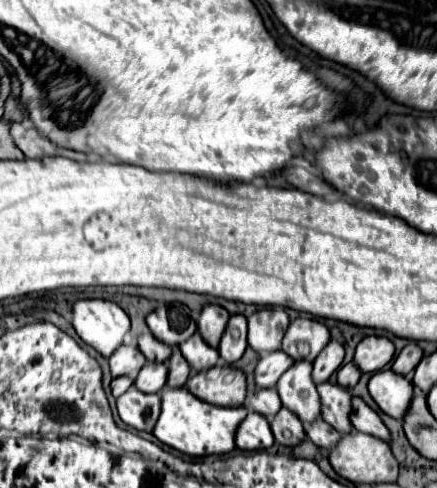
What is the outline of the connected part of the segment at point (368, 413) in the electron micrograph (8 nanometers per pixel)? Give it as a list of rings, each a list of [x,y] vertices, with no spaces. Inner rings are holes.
[[[359,397],[353,399],[353,413],[351,413],[351,423],[357,431],[367,433],[371,437],[377,437],[385,443],[391,443],[391,433],[385,427],[385,423],[379,419],[379,415]]]

